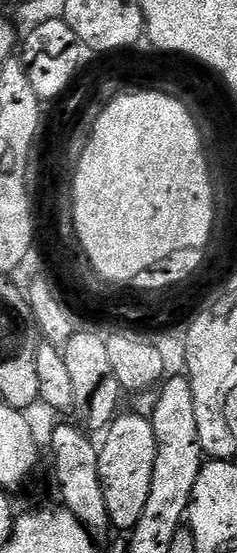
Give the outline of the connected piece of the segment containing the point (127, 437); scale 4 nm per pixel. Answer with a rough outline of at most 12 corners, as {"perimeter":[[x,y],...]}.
{"perimeter":[[151,416],[113,417],[99,446],[108,524],[130,531],[154,479]]}

